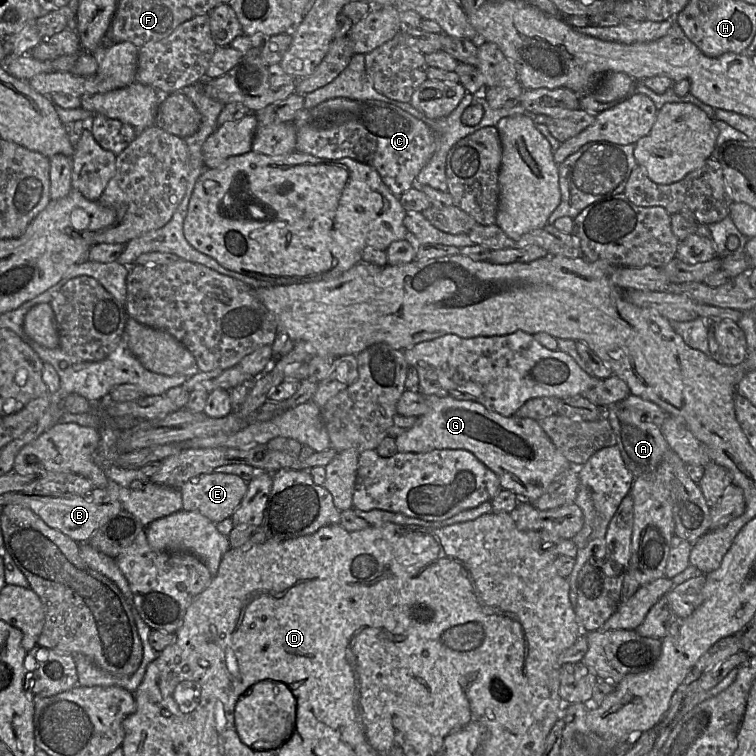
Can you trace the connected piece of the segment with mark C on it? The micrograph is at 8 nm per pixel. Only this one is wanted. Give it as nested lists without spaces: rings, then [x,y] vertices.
[[[332,98],[300,111],[293,121],[297,131],[296,151],[316,157],[339,160],[351,158],[373,167],[391,192],[400,197],[415,185],[415,179],[436,150],[436,136],[422,120],[401,108],[379,100]]]

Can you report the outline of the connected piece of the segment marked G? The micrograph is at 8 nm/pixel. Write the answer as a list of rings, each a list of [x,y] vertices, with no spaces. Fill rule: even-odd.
[[[451,396],[424,397],[428,404],[428,411],[417,417],[410,429],[395,437],[396,448],[399,452],[425,453],[435,449],[467,450],[499,477],[502,489],[510,490],[517,495],[517,502],[520,498],[526,498],[529,503],[543,495],[555,479],[572,466],[555,447],[537,420],[521,418],[515,414],[510,417],[502,416],[488,410],[480,403]]]

